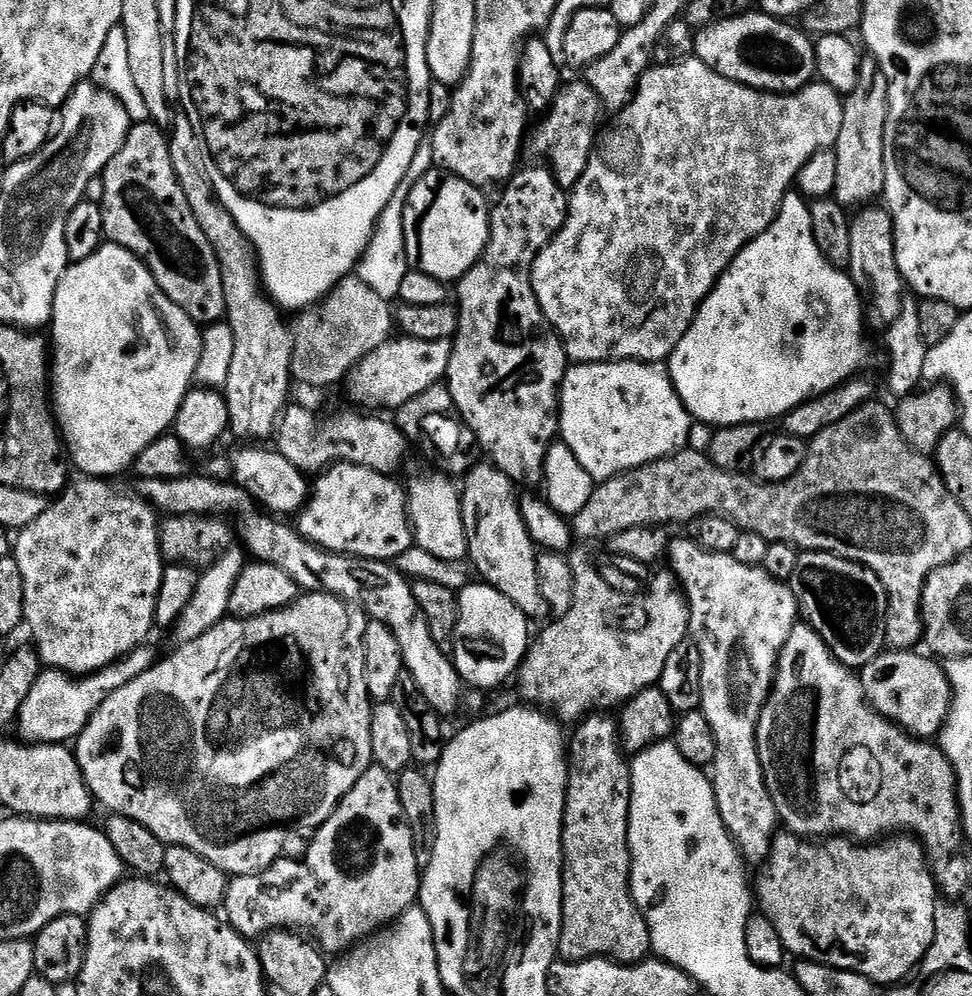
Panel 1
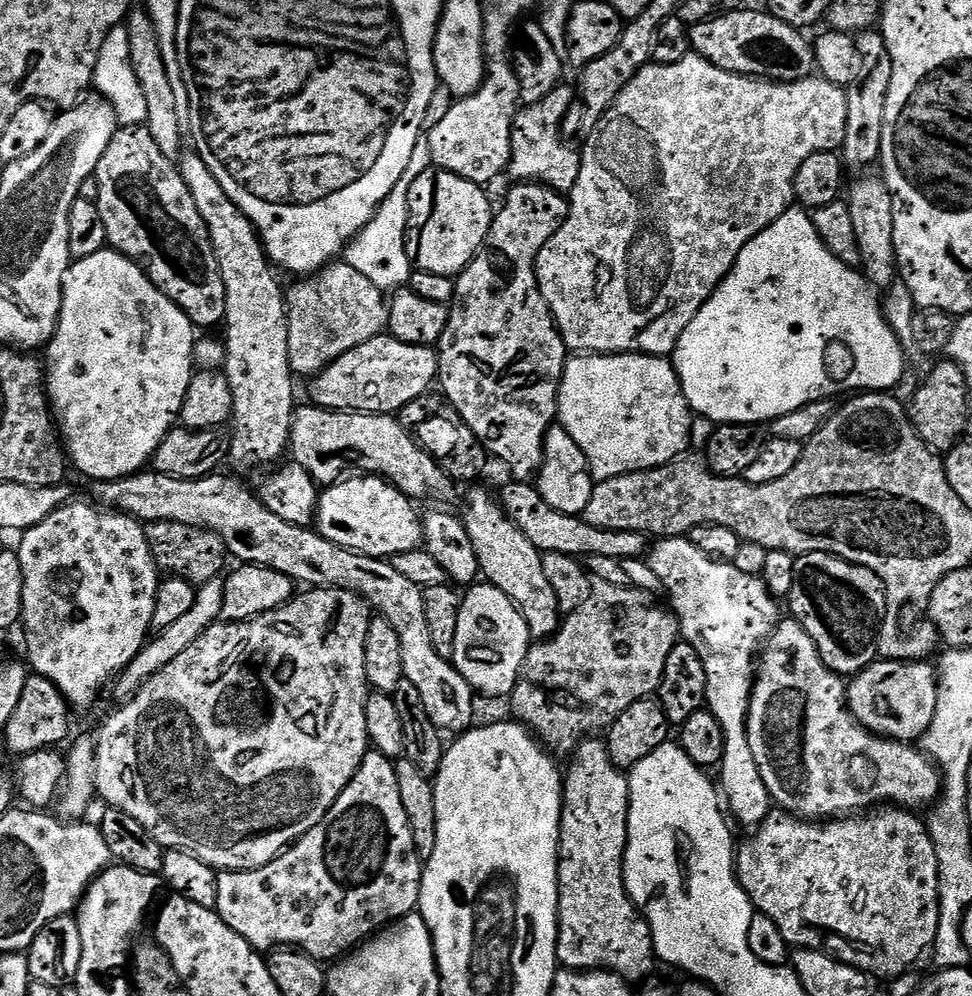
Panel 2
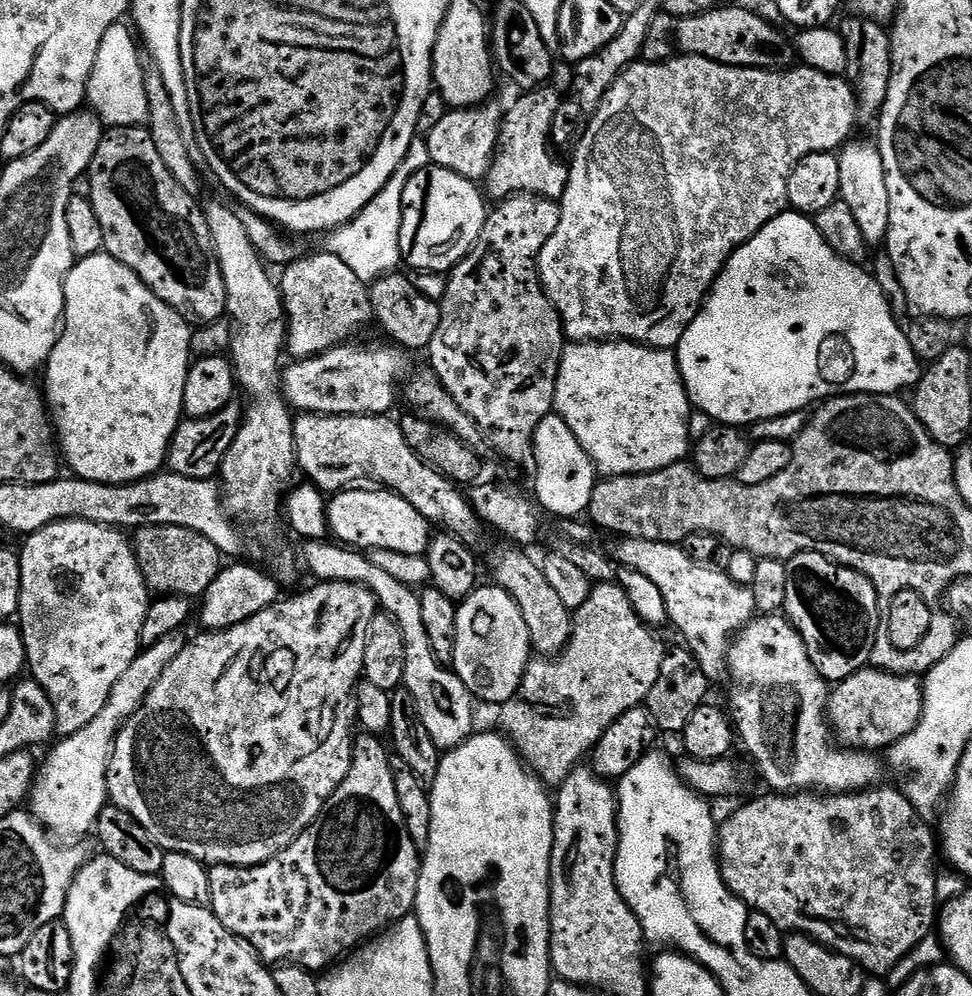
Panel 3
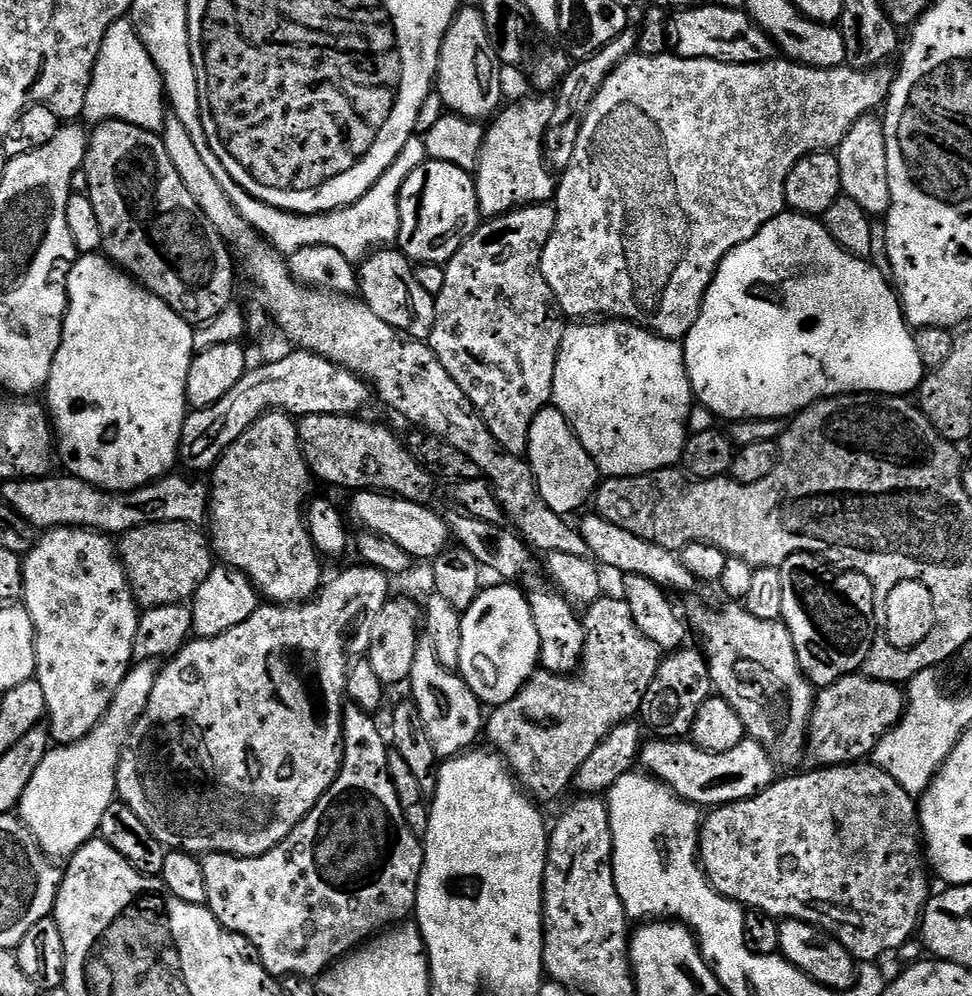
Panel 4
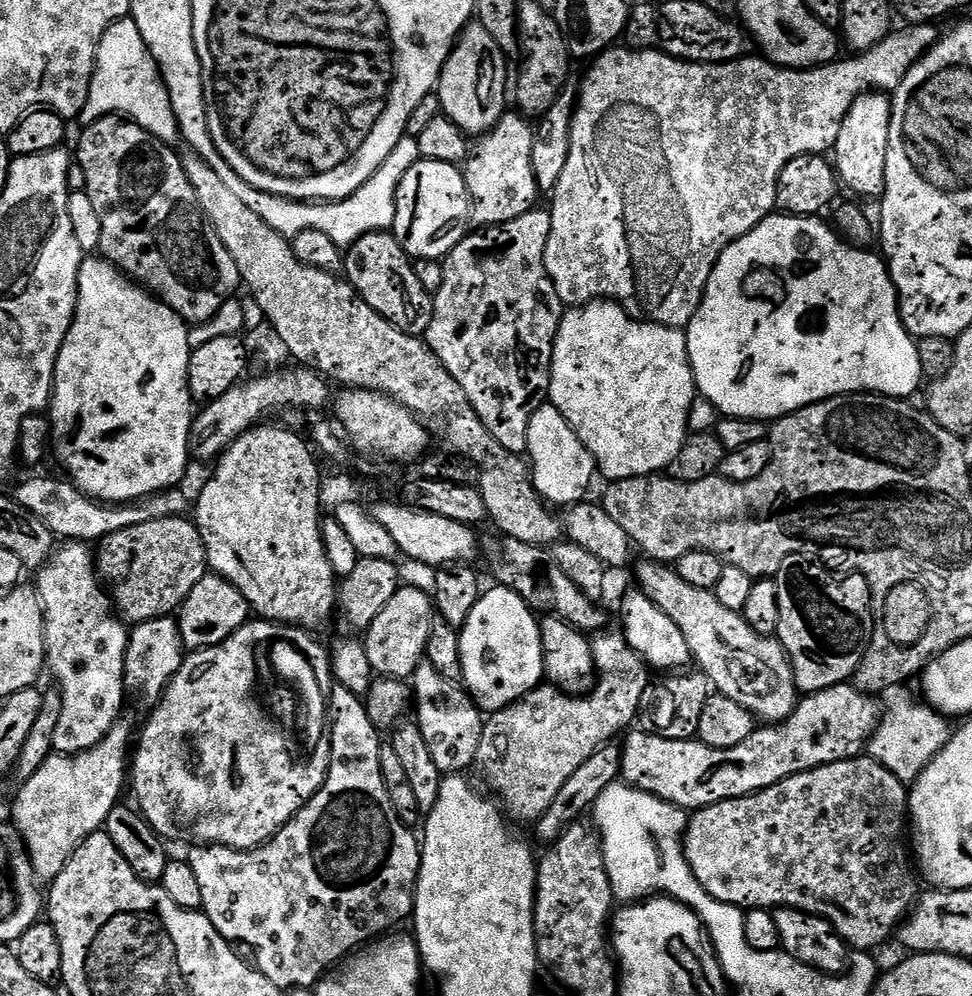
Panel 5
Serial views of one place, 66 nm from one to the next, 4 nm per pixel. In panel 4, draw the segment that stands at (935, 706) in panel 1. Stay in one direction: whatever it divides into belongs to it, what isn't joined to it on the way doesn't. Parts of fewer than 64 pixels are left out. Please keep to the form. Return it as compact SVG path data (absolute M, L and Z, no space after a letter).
M863 674L844 676L815 693L808 723L806 752L816 766L843 766L871 757L882 737L904 716L906 692L899 684L870 680Z

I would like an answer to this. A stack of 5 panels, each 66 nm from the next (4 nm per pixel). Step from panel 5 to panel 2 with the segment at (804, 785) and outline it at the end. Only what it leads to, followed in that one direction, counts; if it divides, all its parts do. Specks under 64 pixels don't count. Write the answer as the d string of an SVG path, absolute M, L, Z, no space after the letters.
M877 806L867 814L852 814L847 818L832 818L827 822L809 822L799 816L790 816L783 810L769 812L764 821L755 829L756 832L743 845L739 845L736 853L736 878L752 899L753 909L759 915L770 918L778 930L782 930L782 938L793 949L809 948L824 952L838 962L846 962L846 966L854 966L867 972L869 977L900 976L907 968L912 968L920 960L920 955L927 953L936 943L938 922L940 921L940 875L938 874L938 854L934 842L928 833L927 823L920 820L915 811L899 806Z

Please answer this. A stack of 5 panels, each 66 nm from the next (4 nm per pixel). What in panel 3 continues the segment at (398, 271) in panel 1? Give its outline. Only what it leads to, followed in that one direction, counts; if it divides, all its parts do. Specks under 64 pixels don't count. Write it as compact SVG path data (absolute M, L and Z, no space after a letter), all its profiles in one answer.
M424 138L413 140L410 150L406 150L406 158L394 170L390 182L374 194L374 198L357 216L350 222L346 222L340 228L334 228L323 237L323 247L327 251L333 252L358 278L365 282L375 282L389 274L397 271L396 267L401 267L400 258L400 231L402 230L402 194L406 194L406 182L418 174L418 170L429 167L428 141Z

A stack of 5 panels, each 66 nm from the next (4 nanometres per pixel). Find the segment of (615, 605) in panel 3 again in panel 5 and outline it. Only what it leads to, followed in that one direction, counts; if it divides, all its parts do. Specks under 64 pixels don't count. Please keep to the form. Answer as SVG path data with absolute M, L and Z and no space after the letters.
M619 631L607 632L597 635L592 640L598 679L595 688L588 695L568 696L562 690L544 682L533 692L527 692L521 700L509 704L506 708L498 709L485 719L475 767L480 768L485 782L497 792L495 795L503 811L513 821L516 819L520 824L535 825L536 821L542 818L542 814L550 810L550 802L554 802L558 790L566 786L567 780L574 775L574 770L578 770L578 766L582 766L582 762L586 762L586 758L590 758L594 750L615 741L621 733L631 729L639 717L642 690L646 690L646 686L650 683L650 669Z

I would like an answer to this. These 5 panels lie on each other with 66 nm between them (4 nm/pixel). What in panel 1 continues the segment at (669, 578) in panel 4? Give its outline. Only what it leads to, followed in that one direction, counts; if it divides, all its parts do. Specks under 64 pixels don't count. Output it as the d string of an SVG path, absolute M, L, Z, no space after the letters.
M689 538L673 539L668 545L666 560L667 563L672 563L672 572L680 579L679 587L688 604L690 639L698 646L702 658L699 711L703 712L706 722L710 722L710 730L714 730L716 757L710 765L710 779L716 795L718 814L739 848L741 857L749 865L760 866L767 861L772 848L772 837L777 835L778 817L762 774L756 730L764 704L772 693L780 652L798 622L796 599L785 581L776 580L763 567L742 566L742 562L738 562L731 554L710 552Z

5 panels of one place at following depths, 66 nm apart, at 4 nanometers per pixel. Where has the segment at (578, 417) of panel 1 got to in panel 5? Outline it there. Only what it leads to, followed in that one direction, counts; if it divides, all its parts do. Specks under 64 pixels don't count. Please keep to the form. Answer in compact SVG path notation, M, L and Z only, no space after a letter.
M591 300L588 304L569 307L563 318L560 319L552 355L552 381L548 387L548 400L560 411L562 418L566 418L566 422L570 422L574 434L578 434L578 438L584 443L586 450L590 450L599 473L602 476L605 475L607 481L642 476L651 477L667 470L670 462L674 462L674 458L678 458L678 450L682 450L684 439L690 434L688 430L690 406L696 401L697 395L696 379L688 357L688 338L681 329L667 328L643 318L630 316L627 310L614 300Z

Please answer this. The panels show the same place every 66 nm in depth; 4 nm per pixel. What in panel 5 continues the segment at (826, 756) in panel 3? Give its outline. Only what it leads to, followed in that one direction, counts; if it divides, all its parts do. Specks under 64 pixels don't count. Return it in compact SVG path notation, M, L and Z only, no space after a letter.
M641 559L641 564L635 565L636 584L635 587L666 614L666 618L674 621L674 626L682 630L682 635L686 637L686 646L690 646L690 654L695 667L703 672L708 678L709 685L719 695L730 698L738 702L746 711L751 712L753 717L760 722L783 722L798 703L798 689L794 682L792 673L792 663L788 661L788 655L784 653L779 639L771 636L760 636L744 620L741 613L734 610L726 610L722 602L718 602L715 591L710 589L698 589L690 585L685 579L680 578L675 567L659 560Z

